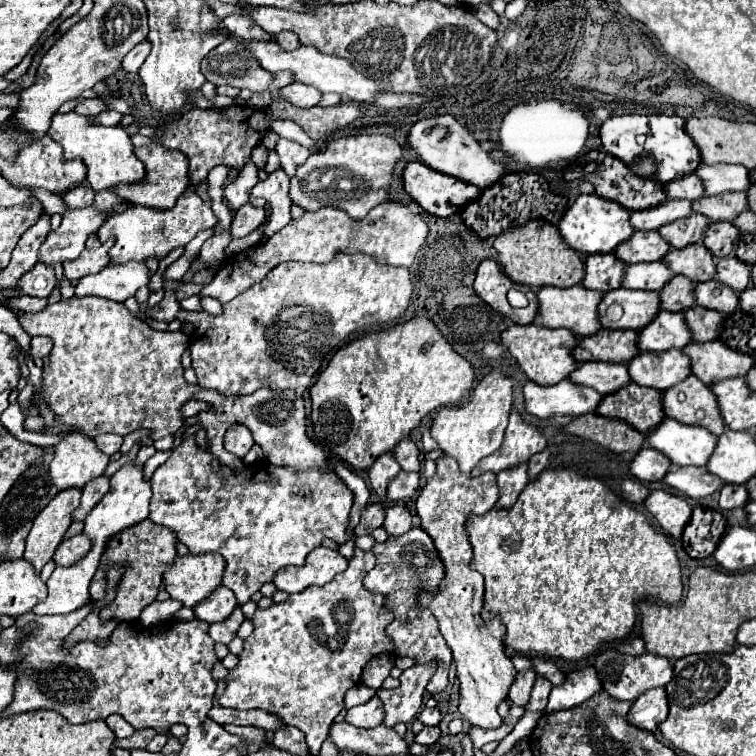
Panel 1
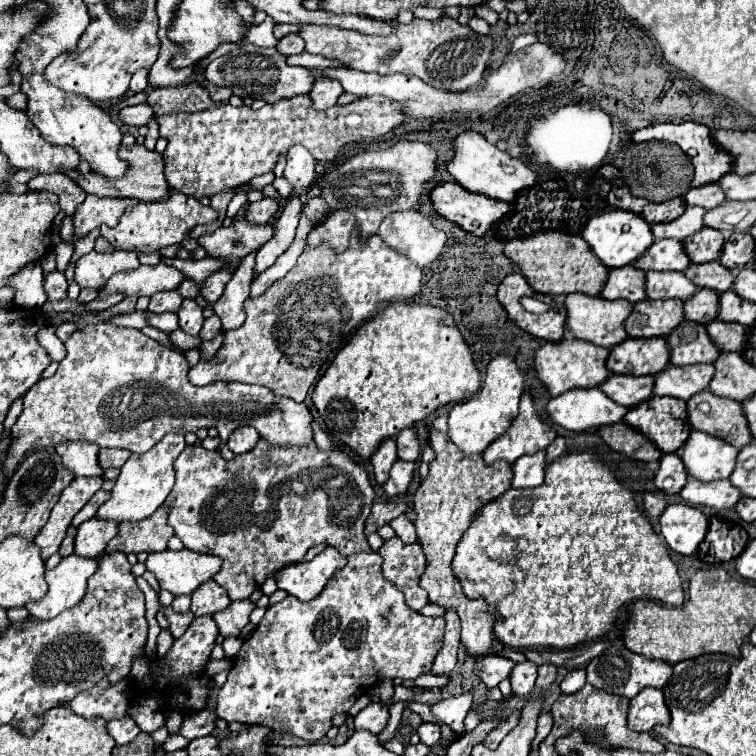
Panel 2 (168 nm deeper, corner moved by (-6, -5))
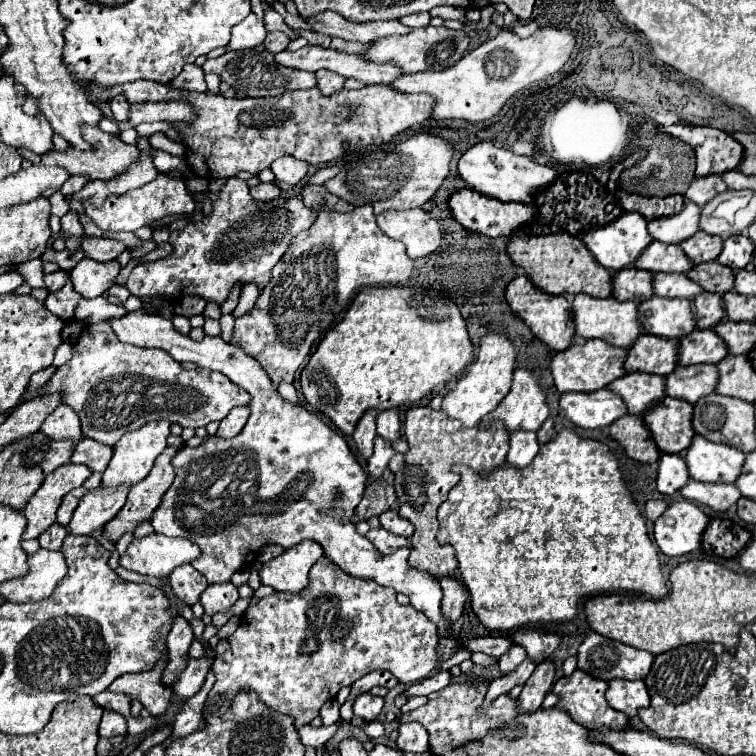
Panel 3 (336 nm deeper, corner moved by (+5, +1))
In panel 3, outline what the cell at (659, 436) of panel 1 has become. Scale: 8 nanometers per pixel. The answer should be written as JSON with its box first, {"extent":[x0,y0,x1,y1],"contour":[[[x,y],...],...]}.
{"extent":[683,434,745,482],"contour":[[[695,434],[691,446],[683,454],[689,476],[699,482],[735,482],[745,454],[733,446],[709,442]]]}

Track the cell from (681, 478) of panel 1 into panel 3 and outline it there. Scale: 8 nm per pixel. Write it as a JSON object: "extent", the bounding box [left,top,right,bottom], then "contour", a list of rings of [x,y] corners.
{"extent":[679,480,741,512],"contour":[[[689,480],[679,492],[683,498],[705,504],[717,512],[725,512],[741,496],[735,484],[721,484],[721,482],[705,484],[705,482],[695,482],[695,480]]]}

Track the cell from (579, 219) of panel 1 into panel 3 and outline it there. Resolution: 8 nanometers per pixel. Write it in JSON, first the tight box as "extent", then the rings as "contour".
{"extent":[581,212,653,272],"contour":[[[623,212],[617,220],[605,224],[605,226],[597,226],[591,228],[589,232],[581,234],[581,240],[585,242],[587,250],[595,256],[595,260],[599,264],[603,264],[605,268],[617,272],[621,268],[627,268],[633,264],[633,260],[637,260],[637,256],[643,252],[643,248],[653,240],[647,232],[647,220],[637,214],[637,212]]]}

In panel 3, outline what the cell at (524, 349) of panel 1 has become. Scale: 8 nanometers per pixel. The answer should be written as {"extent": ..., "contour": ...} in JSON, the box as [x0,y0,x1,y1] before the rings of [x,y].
{"extent":[549,340,627,392],"contour":[[[585,340],[585,342],[573,342],[567,350],[557,352],[551,358],[549,372],[559,392],[593,392],[605,388],[615,378],[627,374],[623,362],[625,362],[625,348],[609,346],[603,340]]]}

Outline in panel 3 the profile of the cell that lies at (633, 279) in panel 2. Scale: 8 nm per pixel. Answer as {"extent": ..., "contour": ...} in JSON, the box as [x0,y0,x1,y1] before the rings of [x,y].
{"extent":[613,268,653,302],"contour":[[[637,268],[619,270],[617,274],[613,274],[613,298],[641,302],[653,296],[651,278],[653,272],[649,270],[637,270]]]}

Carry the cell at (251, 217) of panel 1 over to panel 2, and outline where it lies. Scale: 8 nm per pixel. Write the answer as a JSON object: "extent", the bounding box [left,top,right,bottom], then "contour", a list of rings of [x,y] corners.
{"extent":[248,198,280,224],"contour":[[[262,198],[262,200],[250,204],[250,208],[248,208],[248,222],[252,222],[252,224],[264,224],[278,210],[280,210],[280,200],[276,200],[276,198]]]}

